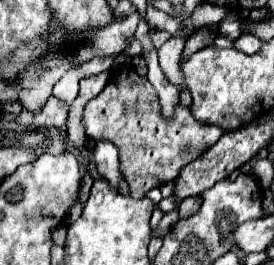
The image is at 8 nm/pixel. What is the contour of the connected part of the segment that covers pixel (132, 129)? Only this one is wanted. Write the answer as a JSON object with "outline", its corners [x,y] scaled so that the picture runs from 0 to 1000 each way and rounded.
{"outline":[[[438,249],[416,272],[387,332],[307,408],[314,513],[336,528],[409,528],[431,551],[438,649],[474,702],[482,747],[526,747],[540,717],[635,679],[664,626],[693,619],[708,589],[723,596],[759,551],[796,536],[818,491],[715,460],[672,400],[650,400],[635,453],[606,460],[584,438],[569,340],[533,294],[504,287],[474,249]]]}

